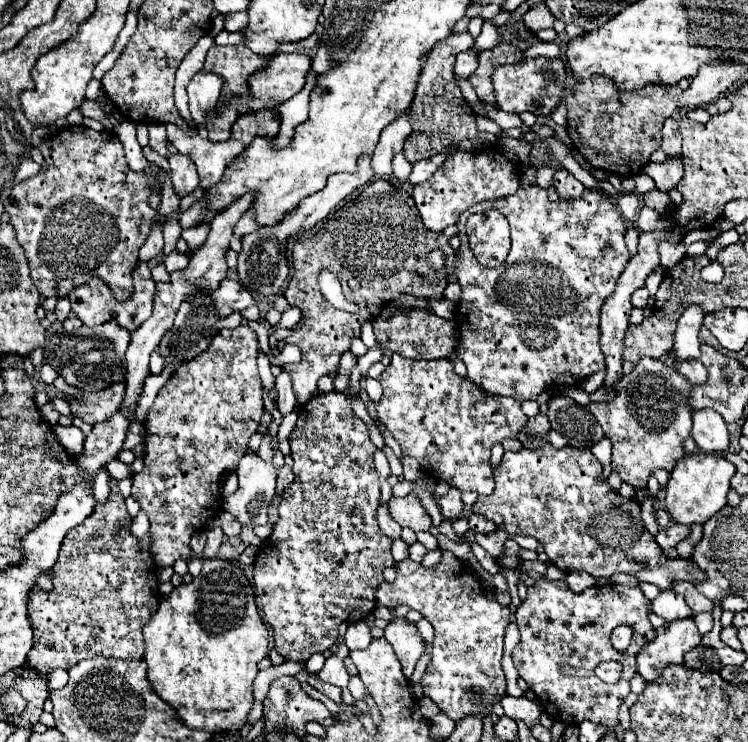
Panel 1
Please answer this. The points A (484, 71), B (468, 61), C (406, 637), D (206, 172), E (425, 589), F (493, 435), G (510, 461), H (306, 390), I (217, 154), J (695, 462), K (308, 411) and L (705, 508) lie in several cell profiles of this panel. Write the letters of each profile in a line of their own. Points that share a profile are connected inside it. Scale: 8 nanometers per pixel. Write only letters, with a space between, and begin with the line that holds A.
A
B
C
D I
E
F
G
H
J L
K

